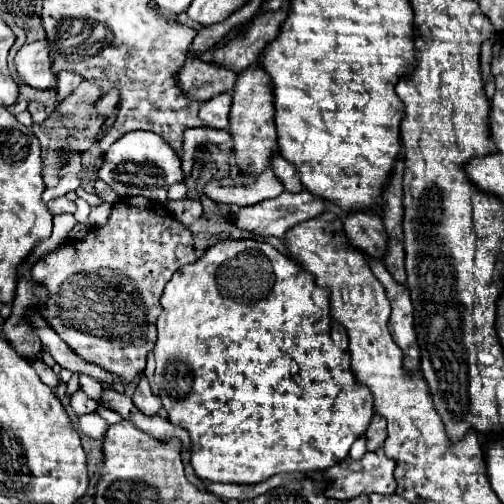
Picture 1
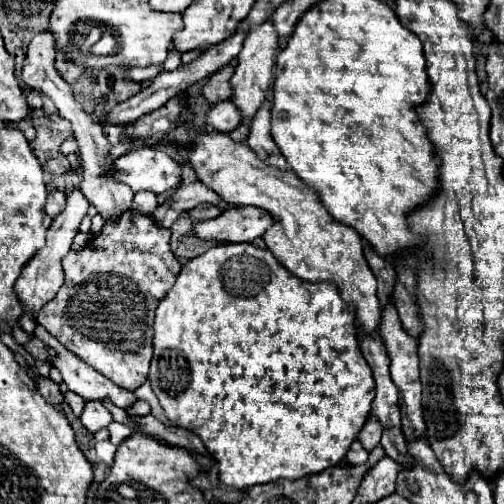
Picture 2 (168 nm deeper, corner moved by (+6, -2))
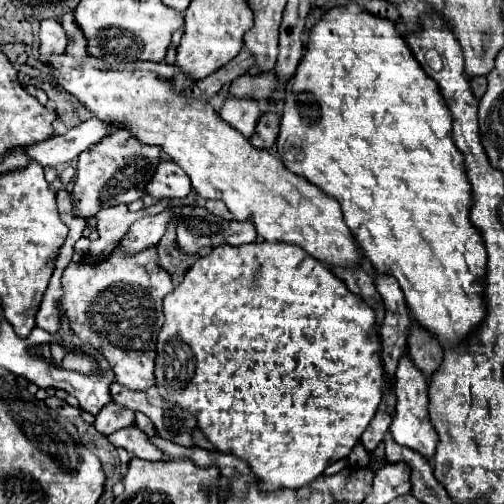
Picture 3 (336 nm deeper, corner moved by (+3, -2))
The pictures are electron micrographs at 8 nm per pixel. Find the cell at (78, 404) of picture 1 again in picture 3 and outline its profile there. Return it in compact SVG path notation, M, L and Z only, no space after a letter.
M107 404L105 408L101 408L101 412L95 416L93 426L97 428L97 432L101 432L103 436L109 436L109 432L121 430L131 426L135 420L135 412L121 408L117 404Z

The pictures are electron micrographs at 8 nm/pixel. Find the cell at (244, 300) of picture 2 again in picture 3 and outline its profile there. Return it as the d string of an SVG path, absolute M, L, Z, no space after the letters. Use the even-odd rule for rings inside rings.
M253 242L245 246L217 246L207 256L201 256L185 274L183 282L163 298L163 316L165 324L157 340L157 360L155 360L155 386L165 396L165 400L179 404L183 410L197 418L201 432L207 440L219 450L239 456L249 464L257 478L259 490L277 490L277 488L303 488L311 484L331 462L347 458L351 448L359 442L361 434L369 426L381 402L383 386L383 364L381 364L381 342L375 330L375 314L361 296L355 296L341 278L337 278L331 268L313 260L301 248L289 244L271 244L271 242ZM375 332L375 334L373 334ZM195 356L197 356L197 374L195 374ZM289 380L295 380L295 386L289 388Z

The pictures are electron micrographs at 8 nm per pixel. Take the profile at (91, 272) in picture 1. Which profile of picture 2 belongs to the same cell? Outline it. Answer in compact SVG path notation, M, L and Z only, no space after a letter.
M134 210L126 212L124 216L120 216L118 220L110 222L110 224L106 222L106 226L102 228L102 232L100 232L94 240L90 240L90 242L86 244L86 248L82 248L82 250L78 250L78 252L72 252L72 250L70 250L68 256L62 260L64 274L66 274L64 286L58 290L58 294L54 296L54 300L50 300L48 304L42 306L42 310L40 310L38 316L36 316L38 324L42 324L64 348L68 348L70 352L74 352L80 360L84 360L84 362L90 364L94 370L98 370L98 372L104 374L106 378L114 380L114 384L118 384L120 388L126 388L126 390L136 390L136 388L140 388L140 386L148 380L148 366L150 366L150 360L152 360L152 346L154 346L154 344L152 344L152 334L154 334L154 330L152 330L152 324L154 324L154 310L156 310L158 302L168 294L168 290L174 286L176 272L180 272L180 262L178 262L178 258L170 252L170 244L168 244L168 242L170 242L170 230L158 228L150 216L140 214L140 212L134 212Z

